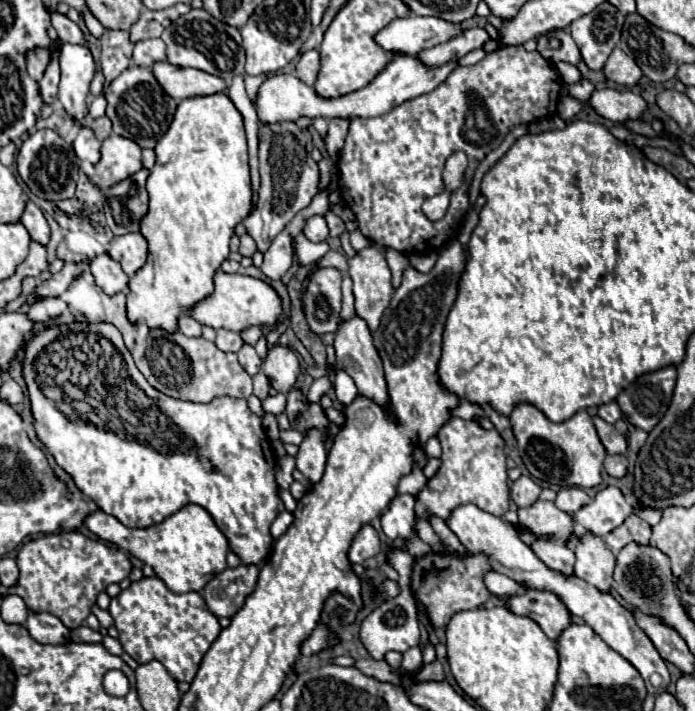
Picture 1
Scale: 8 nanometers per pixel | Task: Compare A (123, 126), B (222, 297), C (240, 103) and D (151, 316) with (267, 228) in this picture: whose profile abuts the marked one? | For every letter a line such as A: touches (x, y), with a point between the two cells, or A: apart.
A: apart
B: apart
C: touches (257, 160)
D: touches (248, 214)

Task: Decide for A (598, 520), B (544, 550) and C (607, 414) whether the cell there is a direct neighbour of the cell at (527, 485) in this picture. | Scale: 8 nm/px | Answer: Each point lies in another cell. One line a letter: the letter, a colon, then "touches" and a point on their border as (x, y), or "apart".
A: apart
B: apart
C: apart

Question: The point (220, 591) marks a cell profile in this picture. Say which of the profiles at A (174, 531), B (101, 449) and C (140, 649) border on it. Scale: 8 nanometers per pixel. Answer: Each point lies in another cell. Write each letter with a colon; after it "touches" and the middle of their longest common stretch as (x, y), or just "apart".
A: touches (212, 578)
B: touches (250, 563)
C: touches (207, 605)

